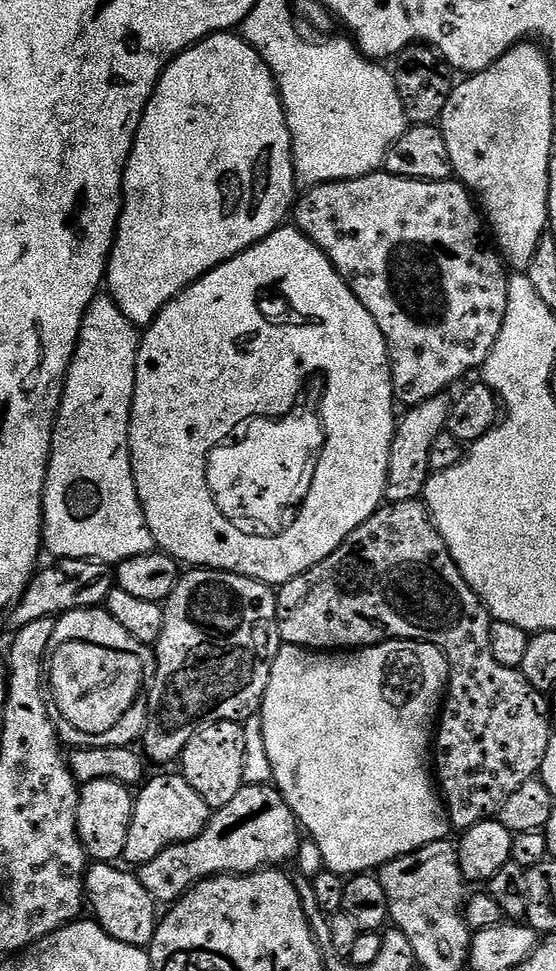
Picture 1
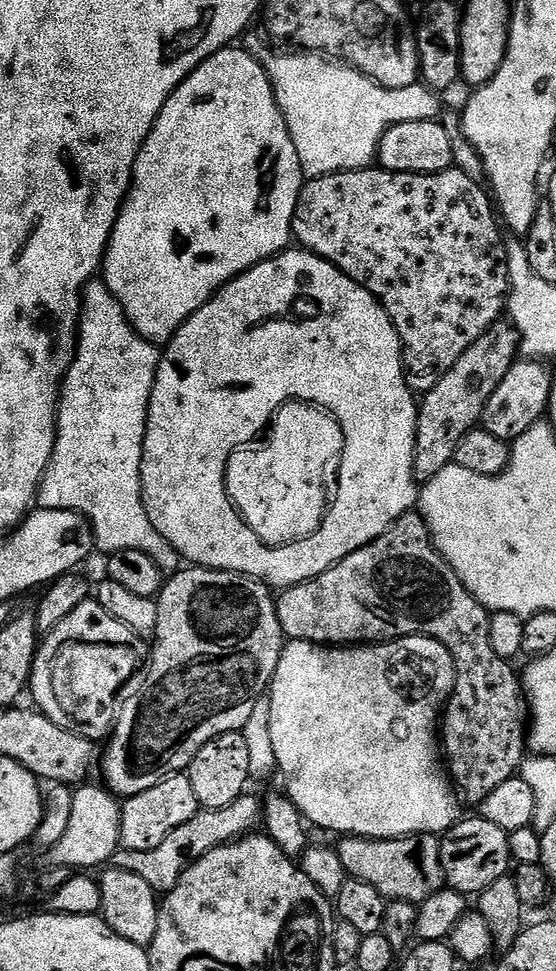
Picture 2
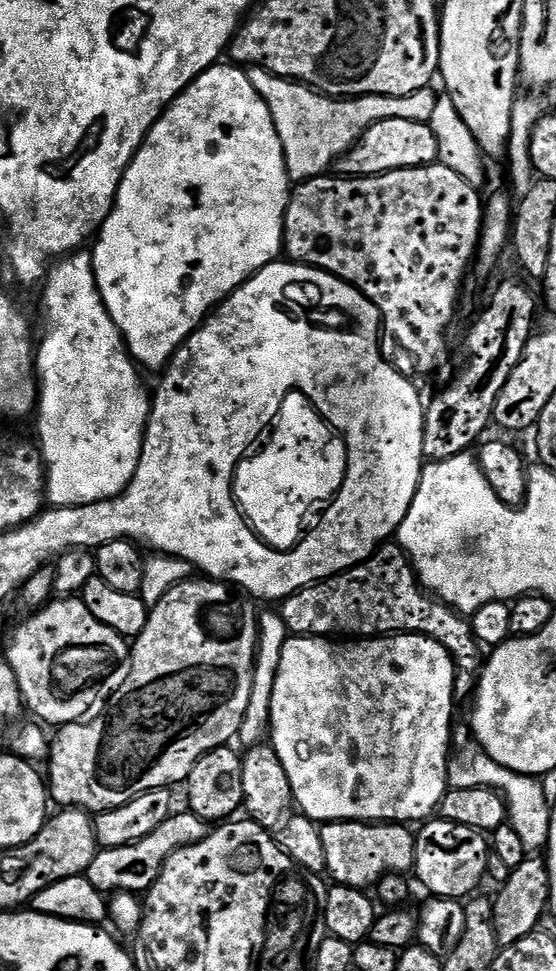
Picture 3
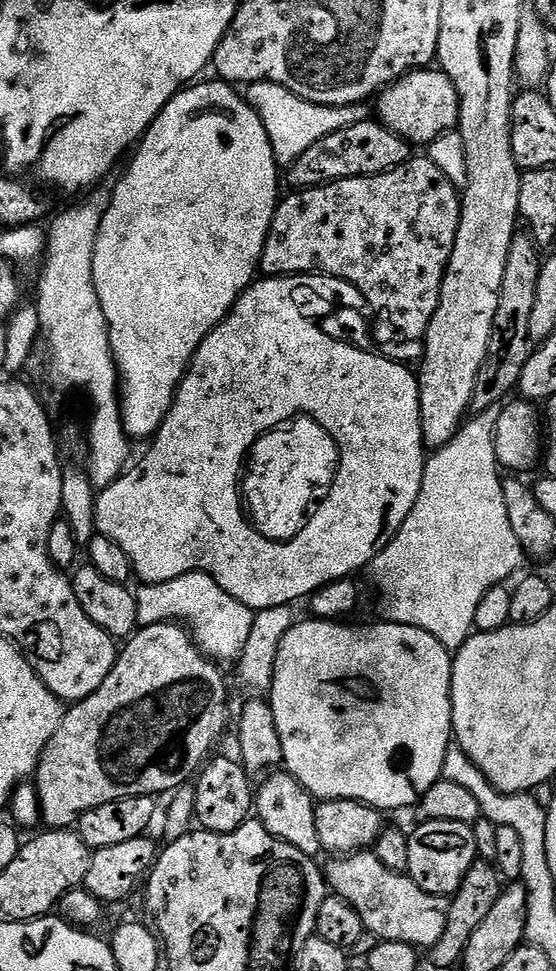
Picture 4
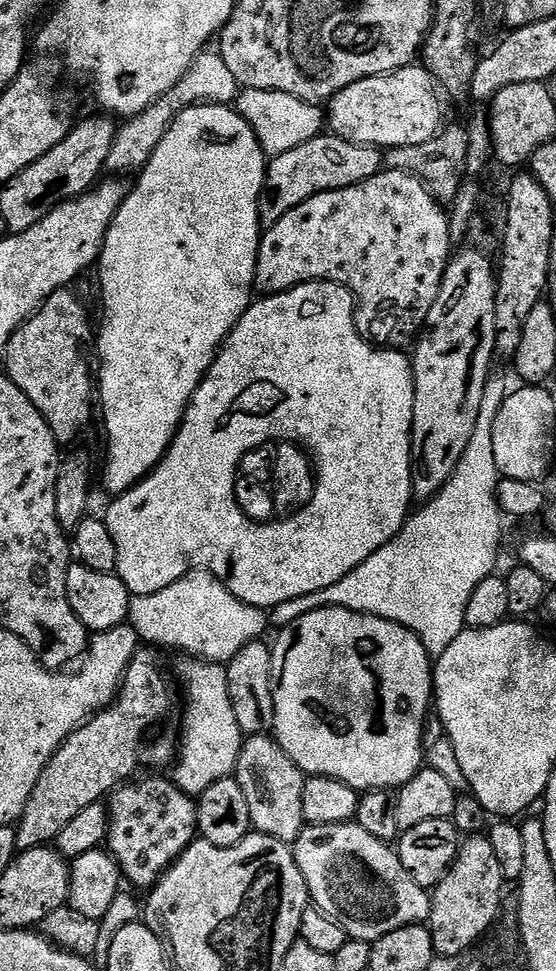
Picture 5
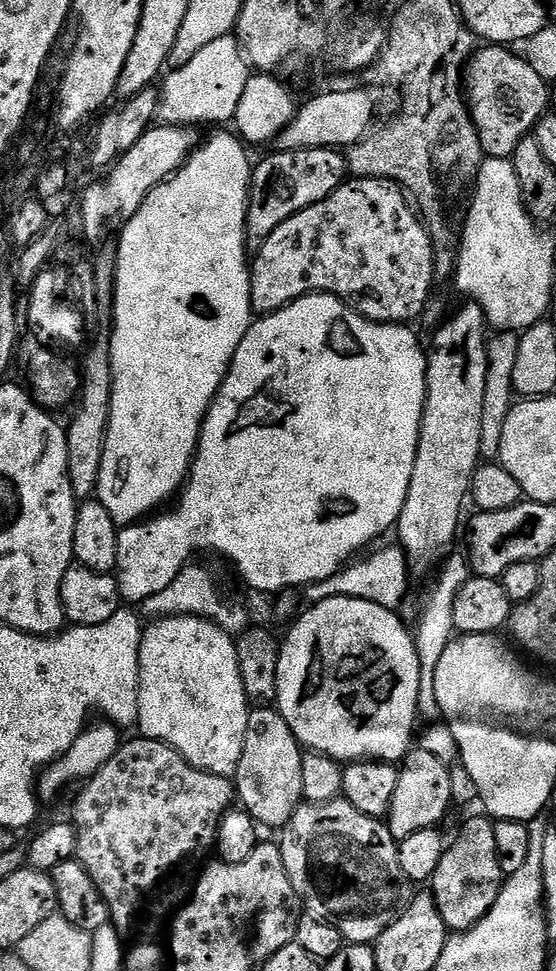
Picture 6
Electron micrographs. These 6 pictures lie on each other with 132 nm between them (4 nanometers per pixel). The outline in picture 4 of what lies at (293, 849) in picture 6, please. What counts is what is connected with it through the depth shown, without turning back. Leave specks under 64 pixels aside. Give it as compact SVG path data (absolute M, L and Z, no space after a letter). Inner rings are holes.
M365 850L341 855L326 868L326 883L362 917L365 929L380 940L413 944L418 950L434 947L447 926L449 897L435 896L402 872L395 872L378 862L375 851Z

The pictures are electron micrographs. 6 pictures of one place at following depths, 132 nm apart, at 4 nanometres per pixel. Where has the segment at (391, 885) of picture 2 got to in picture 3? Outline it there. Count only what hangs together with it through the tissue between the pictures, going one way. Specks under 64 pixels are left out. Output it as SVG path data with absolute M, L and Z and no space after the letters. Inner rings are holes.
M330 820L319 829L326 849L326 872L337 884L368 890L383 876L408 874L416 867L416 838L411 827L395 822Z

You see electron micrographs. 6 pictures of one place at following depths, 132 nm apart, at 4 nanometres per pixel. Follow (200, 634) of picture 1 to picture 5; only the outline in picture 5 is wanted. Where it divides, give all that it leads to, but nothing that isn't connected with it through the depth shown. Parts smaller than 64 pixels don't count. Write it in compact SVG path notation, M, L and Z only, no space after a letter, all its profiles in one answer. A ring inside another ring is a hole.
M144 646L136 651L128 673L124 676L118 699L103 712L97 712L81 724L75 732L71 732L63 746L54 754L54 758L50 758L46 770L42 770L42 778L38 778L38 786L34 786L34 794L30 794L30 802L26 802L26 810L14 828L16 847L20 852L51 845L58 838L58 834L62 834L62 829L73 818L78 818L82 810L86 810L86 806L101 803L117 788L140 774L135 772L140 772L143 768L164 770L160 768L166 767L168 763L169 767L177 759L178 745L182 740L182 696L179 691L172 692L171 682L164 677L159 654L161 653L152 646Z

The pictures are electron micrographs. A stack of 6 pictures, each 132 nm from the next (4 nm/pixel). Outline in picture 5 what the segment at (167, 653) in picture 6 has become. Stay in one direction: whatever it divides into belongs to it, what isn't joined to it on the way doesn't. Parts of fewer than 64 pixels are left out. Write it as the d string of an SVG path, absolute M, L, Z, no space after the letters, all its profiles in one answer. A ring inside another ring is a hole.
M204 659L185 660L180 668L180 680L184 683L182 692L186 697L186 707L182 712L182 743L174 764L174 783L188 796L199 798L203 792L210 790L210 786L214 786L214 782L227 780L235 773L246 735L235 718L234 703L227 684L227 667L223 663L209 663Z

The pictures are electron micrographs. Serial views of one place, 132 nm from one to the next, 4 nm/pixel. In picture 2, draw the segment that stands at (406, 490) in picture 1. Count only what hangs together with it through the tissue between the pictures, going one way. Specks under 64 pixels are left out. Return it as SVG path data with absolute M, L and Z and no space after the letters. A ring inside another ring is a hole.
M500 326L485 332L430 391L423 393L416 413L414 458L414 473L419 479L421 476L421 481L431 480L434 474L453 463L458 442L481 423L490 394L494 394L498 382L506 378L514 363L514 356L511 356L511 352L514 352L514 336L511 331L508 332L503 332Z

